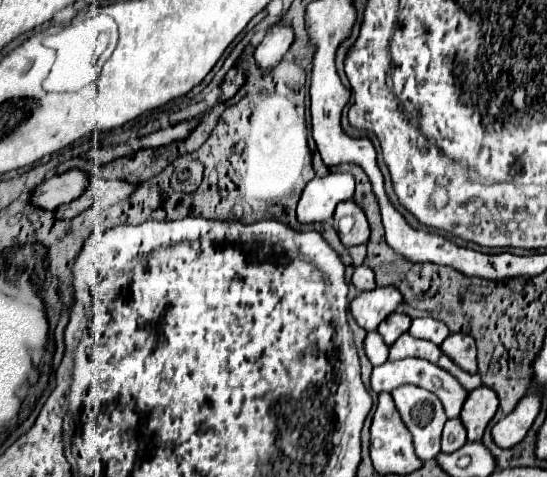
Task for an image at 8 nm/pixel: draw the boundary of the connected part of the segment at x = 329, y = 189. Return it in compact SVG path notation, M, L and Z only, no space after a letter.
M327 174L323 178L313 178L297 204L297 220L303 224L327 222L335 206L349 200L355 190L355 180L351 174Z

